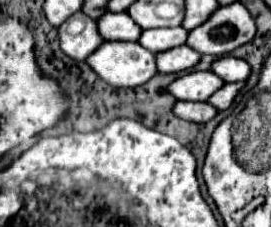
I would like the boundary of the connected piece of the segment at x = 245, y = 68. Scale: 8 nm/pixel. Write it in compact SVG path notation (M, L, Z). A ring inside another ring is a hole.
M223 56L217 62L213 62L211 70L221 76L225 82L241 82L251 76L251 66L249 62L235 58L235 56Z

